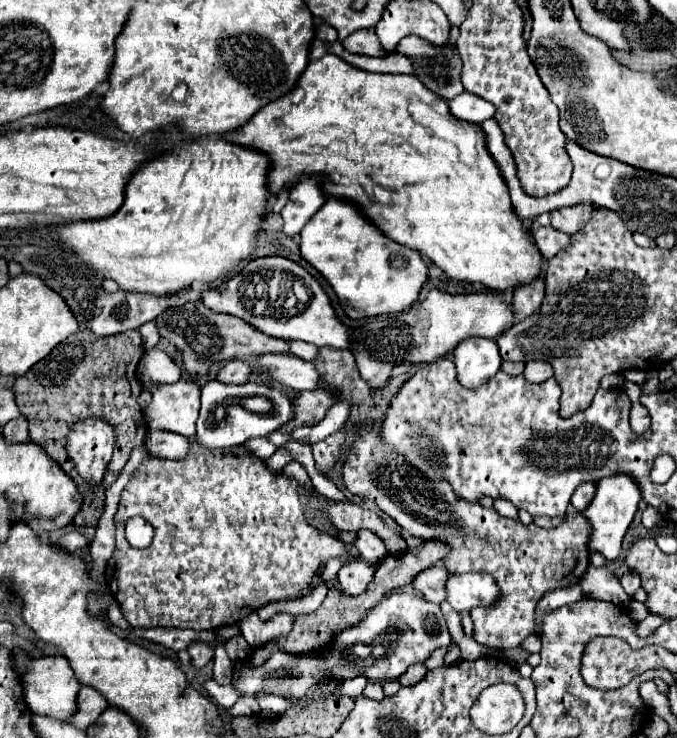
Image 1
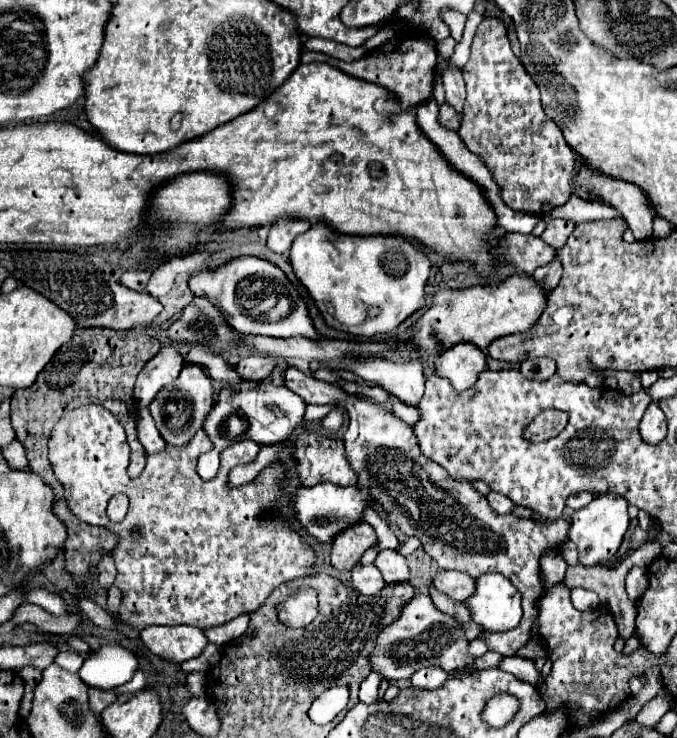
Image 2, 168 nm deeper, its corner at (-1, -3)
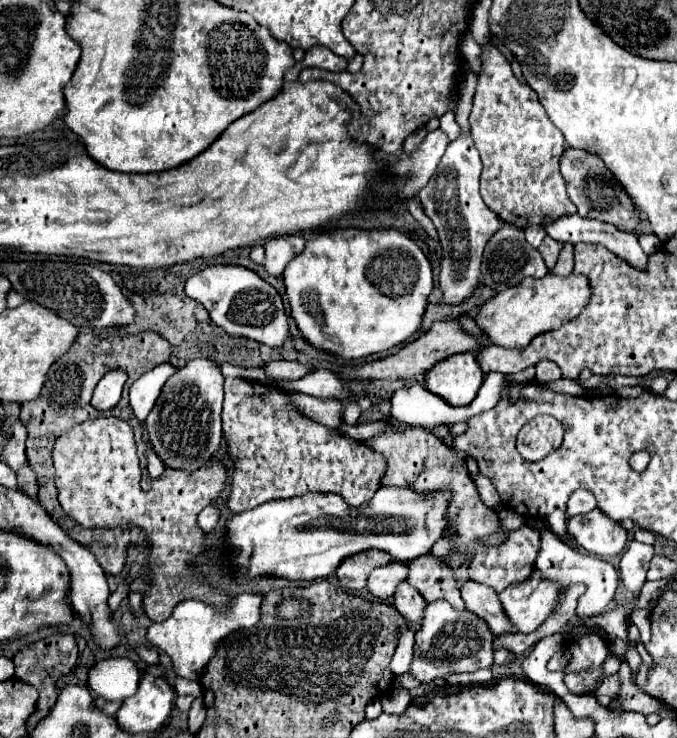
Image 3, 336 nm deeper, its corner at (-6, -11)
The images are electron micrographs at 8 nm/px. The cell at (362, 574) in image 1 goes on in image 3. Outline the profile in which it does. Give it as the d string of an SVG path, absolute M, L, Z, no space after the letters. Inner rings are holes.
M389 562L385 566L375 568L369 574L367 580L367 590L379 598L379 600L391 600L395 594L395 588L399 584L399 580L407 578L407 568L403 562Z

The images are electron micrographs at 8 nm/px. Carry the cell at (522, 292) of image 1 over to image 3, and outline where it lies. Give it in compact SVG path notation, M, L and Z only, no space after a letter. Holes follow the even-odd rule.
M565 244L565 248L551 272L555 276L571 276L571 272L573 272L573 246L571 244Z

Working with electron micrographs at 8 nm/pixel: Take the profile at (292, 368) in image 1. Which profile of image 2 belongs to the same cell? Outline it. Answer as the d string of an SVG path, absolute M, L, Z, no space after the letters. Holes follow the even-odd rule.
M296 368L286 370L284 386L302 396L307 405L327 405L338 400L340 406L346 408L350 416L350 426L346 430L346 458L358 474L358 486L368 486L386 512L388 522L396 524L408 536L418 536L424 552L436 560L442 570L458 570L474 578L486 572L500 572L518 586L524 608L520 626L508 632L488 632L484 638L488 650L502 656L514 656L518 648L530 640L532 620L536 618L534 606L544 592L540 556L566 540L570 522L554 520L542 524L528 518L516 518L514 514L496 514L472 482L454 480L440 464L426 458L418 448L414 430L380 404L346 394L336 384L316 380L312 374L304 374Z

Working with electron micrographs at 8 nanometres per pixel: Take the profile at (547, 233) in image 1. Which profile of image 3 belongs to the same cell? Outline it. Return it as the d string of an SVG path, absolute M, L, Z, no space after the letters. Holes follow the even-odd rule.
M505 224L489 242L487 248L483 252L483 264L481 264L481 274L483 274L483 282L487 286L491 286L495 292L501 292L509 286L517 286L521 282L521 278L533 276L533 278L543 278L549 272L549 268L545 266L545 260L541 258L539 250L529 246L523 238L523 230L515 230L511 232L511 224Z

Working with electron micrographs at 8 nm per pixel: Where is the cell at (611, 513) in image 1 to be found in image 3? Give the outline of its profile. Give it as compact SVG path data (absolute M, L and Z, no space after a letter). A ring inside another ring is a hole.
M599 508L591 510L587 516L569 518L567 530L581 548L603 560L619 556L627 546L627 530Z

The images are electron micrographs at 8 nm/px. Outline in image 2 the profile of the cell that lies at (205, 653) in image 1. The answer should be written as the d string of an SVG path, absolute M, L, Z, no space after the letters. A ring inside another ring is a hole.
M150 626L140 632L142 644L164 660L164 650L168 650L168 658L174 664L200 656L206 648L206 636L200 628L194 626Z

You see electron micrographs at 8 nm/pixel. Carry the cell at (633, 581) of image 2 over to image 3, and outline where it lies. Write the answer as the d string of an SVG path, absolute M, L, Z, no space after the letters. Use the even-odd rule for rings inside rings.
M631 542L629 548L625 550L621 562L619 562L619 574L621 574L621 582L625 584L625 588L633 594L639 596L643 584L647 582L647 568L649 568L649 560L653 556L653 546L649 544L641 544L641 542Z

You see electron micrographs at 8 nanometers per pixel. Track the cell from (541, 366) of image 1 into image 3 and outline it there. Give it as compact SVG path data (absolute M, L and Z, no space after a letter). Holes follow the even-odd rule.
M541 360L537 366L535 366L537 374L535 374L535 380L537 382L555 382L561 378L561 370L555 362L551 360Z

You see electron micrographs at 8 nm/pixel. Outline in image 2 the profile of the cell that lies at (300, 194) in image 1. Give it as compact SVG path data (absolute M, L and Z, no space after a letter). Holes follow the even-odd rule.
M278 220L268 234L268 248L276 254L284 254L290 250L294 238L310 228L308 220Z

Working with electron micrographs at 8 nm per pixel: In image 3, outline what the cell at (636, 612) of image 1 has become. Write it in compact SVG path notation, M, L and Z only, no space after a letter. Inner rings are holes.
M618 673L604 678L595 691L595 697L602 706L608 706L620 688Z

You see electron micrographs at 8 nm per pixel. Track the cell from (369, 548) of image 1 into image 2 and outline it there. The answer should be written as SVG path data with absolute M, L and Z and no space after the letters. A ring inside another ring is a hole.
M380 552L376 558L376 566L384 576L384 582L398 584L410 580L410 566L406 558L398 552Z

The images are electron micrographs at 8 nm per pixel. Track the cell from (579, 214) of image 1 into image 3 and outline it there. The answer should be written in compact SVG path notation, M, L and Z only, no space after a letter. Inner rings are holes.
M547 236L547 238L541 242L539 252L541 252L541 256L543 256L543 260L545 260L545 264L547 264L549 268L553 268L553 266L555 266L555 262L557 262L557 258L559 258L559 254L561 254L563 246L565 246L563 242L553 240L551 236Z

